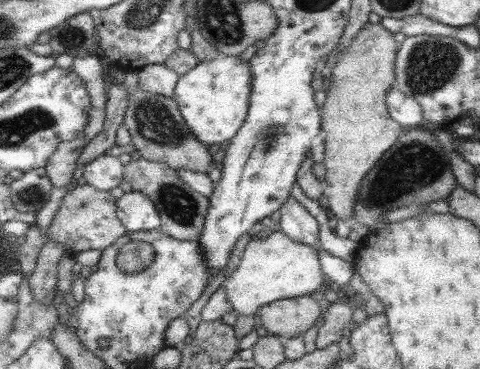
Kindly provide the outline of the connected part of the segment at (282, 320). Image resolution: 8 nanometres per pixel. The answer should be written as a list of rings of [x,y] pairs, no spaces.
[[[309,296],[282,299],[261,306],[256,312],[257,325],[279,338],[297,338],[322,316],[323,310]]]

